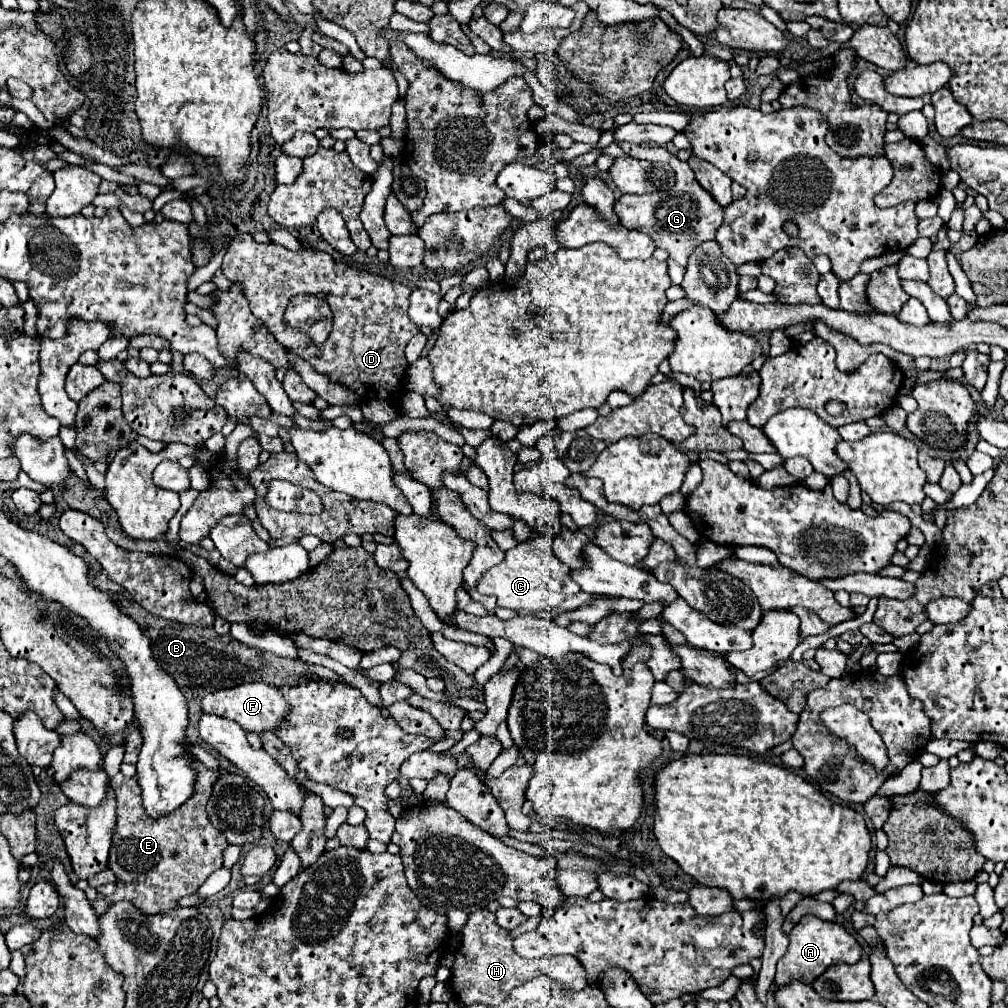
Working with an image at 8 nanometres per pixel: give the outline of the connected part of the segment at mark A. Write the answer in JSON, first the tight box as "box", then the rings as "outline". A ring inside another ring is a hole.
{"box":[775,914,863,986],"outline":[[[809,914],[809,916],[801,918],[801,922],[797,922],[797,926],[789,932],[789,948],[787,948],[785,956],[777,962],[775,984],[785,986],[793,980],[811,984],[831,964],[837,964],[837,962],[855,964],[861,956],[863,956],[863,946],[855,940],[855,936],[851,936],[845,930],[845,926],[835,924],[835,922],[827,922],[827,920],[821,920],[813,914]]]}

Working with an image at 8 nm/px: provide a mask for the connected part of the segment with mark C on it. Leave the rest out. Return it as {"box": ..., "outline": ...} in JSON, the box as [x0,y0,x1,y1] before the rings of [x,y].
{"box":[477,534,581,610],"outline":[[[539,534],[529,538],[527,542],[519,542],[515,548],[505,552],[505,560],[491,570],[487,570],[479,584],[477,590],[485,596],[495,596],[497,606],[501,608],[511,608],[511,610],[553,610],[557,608],[563,600],[575,596],[581,588],[577,582],[571,578],[569,566],[565,566],[553,552],[551,548],[551,536]]]}

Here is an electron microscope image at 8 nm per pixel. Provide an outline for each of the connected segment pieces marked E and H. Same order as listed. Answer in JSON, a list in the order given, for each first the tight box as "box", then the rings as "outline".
[{"box":[93,762,227,914],"outline":[[[195,762],[193,768],[199,772],[197,774],[197,782],[195,782],[195,792],[189,798],[189,804],[179,806],[173,814],[163,816],[159,820],[153,820],[147,816],[147,812],[143,810],[141,804],[141,788],[137,786],[137,778],[125,778],[121,772],[111,780],[111,788],[115,792],[115,800],[117,800],[117,830],[113,836],[113,844],[111,844],[111,854],[109,854],[109,868],[115,872],[117,876],[117,890],[111,898],[98,895],[93,902],[95,912],[105,912],[115,900],[129,900],[133,902],[143,914],[163,914],[165,910],[175,908],[177,900],[183,896],[189,896],[193,892],[197,892],[197,888],[209,878],[209,874],[213,874],[215,870],[221,868],[221,852],[227,846],[225,836],[213,828],[213,824],[207,818],[205,812],[205,804],[211,796],[211,786],[217,780],[217,772],[205,768],[201,762]]]},{"box":[451,910,587,1006],"outline":[[[477,910],[469,914],[467,924],[463,928],[463,938],[455,954],[455,962],[451,966],[451,988],[453,996],[463,1002],[465,1006],[471,1006],[475,1002],[497,1006],[501,1004],[509,992],[515,986],[525,984],[527,980],[535,978],[537,974],[547,974],[553,980],[557,980],[565,990],[577,992],[587,986],[585,970],[577,962],[577,958],[571,955],[553,956],[545,959],[525,959],[517,956],[513,950],[513,938],[507,928],[501,928],[495,922],[495,913],[489,910]]]}]

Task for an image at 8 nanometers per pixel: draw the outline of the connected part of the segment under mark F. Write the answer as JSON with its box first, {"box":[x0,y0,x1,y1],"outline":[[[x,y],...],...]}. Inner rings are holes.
{"box":[201,682,289,734],"outline":[[[249,682],[249,684],[229,688],[229,690],[219,690],[219,692],[207,694],[201,700],[201,710],[229,718],[229,720],[235,720],[245,732],[263,734],[269,730],[275,732],[277,724],[281,726],[281,722],[285,722],[285,718],[289,714],[289,704],[275,686],[269,686],[265,682]]]}

